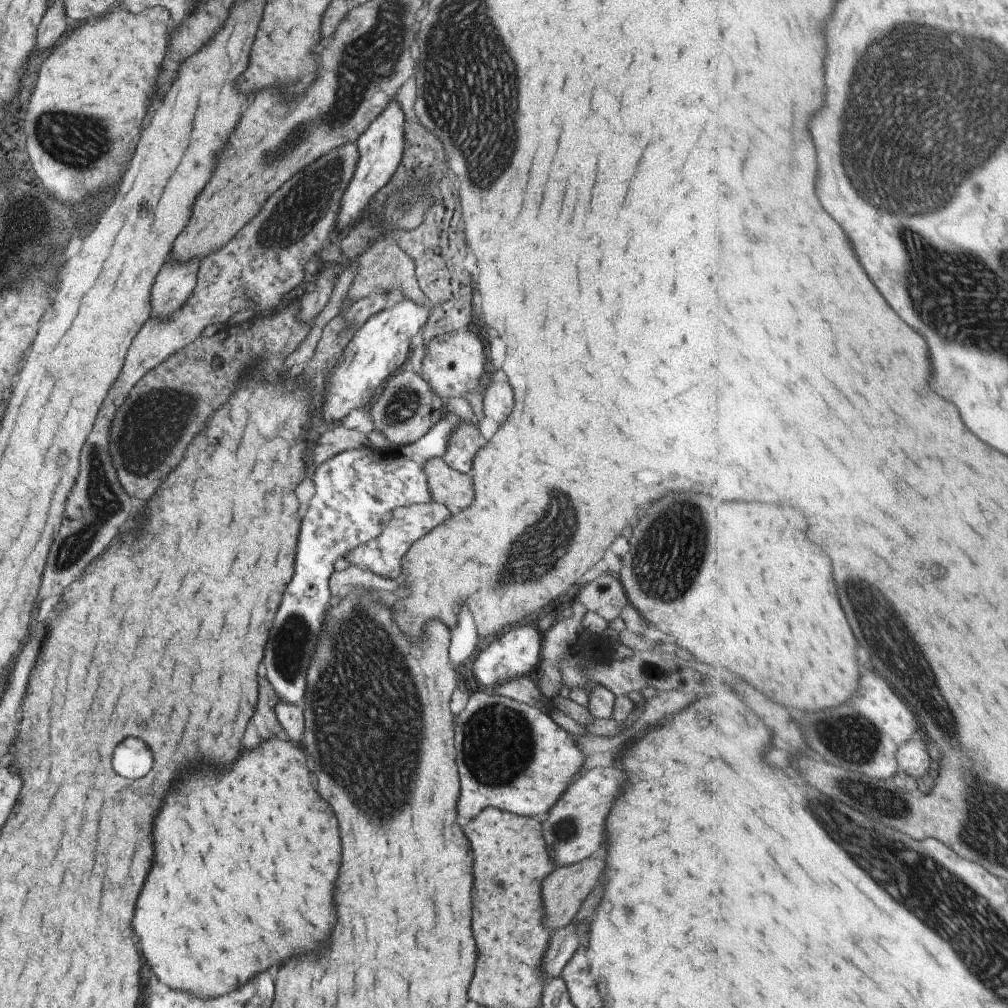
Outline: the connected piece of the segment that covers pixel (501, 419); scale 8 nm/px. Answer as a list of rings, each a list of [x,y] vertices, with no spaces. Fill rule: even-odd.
[[[491,381],[482,394],[482,412],[489,420],[501,425],[507,420],[513,408],[511,388],[505,382]]]

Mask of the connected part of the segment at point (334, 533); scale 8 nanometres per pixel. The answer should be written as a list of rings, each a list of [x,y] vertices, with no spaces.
[[[445,412],[435,426],[411,444],[390,444],[387,448],[361,445],[338,452],[315,468],[315,492],[301,522],[293,580],[283,592],[261,660],[265,676],[279,701],[299,705],[305,694],[305,670],[320,638],[330,602],[334,600],[327,581],[334,572],[335,560],[358,544],[379,536],[380,524],[394,508],[431,501],[422,466],[427,459],[442,456],[451,431],[459,423],[458,416]]]

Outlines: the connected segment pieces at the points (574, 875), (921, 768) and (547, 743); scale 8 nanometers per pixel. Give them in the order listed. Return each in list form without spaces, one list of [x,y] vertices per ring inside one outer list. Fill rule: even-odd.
[[[587,858],[576,862],[572,865],[553,868],[553,870],[541,882],[541,900],[543,900],[543,912],[545,912],[545,922],[543,926],[553,934],[559,928],[567,926],[571,922],[571,918],[575,916],[577,908],[581,906],[581,902],[587,898],[587,894],[591,892],[592,887],[600,880],[599,872],[603,870],[603,862],[597,859]],[[575,892],[579,896],[575,896]],[[583,894],[583,896],[581,896]]]
[[[921,736],[906,742],[898,750],[898,761],[903,772],[915,778],[927,776],[931,770],[931,754],[927,742]]]
[[[481,690],[468,696],[465,708],[455,720],[455,752],[457,752],[455,762],[461,782],[461,792],[455,806],[459,826],[463,826],[485,806],[522,817],[540,819],[555,801],[559,801],[560,794],[583,770],[585,762],[585,757],[573,746],[571,735],[559,728],[549,714],[536,710],[527,703]]]

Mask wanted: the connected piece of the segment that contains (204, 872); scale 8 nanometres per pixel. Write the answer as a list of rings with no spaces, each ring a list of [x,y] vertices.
[[[275,737],[273,740],[261,742],[255,750],[245,752],[235,760],[229,772],[223,772],[215,776],[215,770],[199,770],[195,774],[189,774],[179,782],[167,796],[165,804],[161,806],[155,822],[153,822],[153,838],[155,838],[155,856],[149,876],[145,878],[145,884],[139,892],[135,914],[131,920],[131,926],[135,934],[139,936],[139,948],[141,956],[153,970],[159,982],[163,982],[171,990],[190,994],[198,999],[216,999],[221,995],[233,992],[235,988],[241,988],[245,982],[249,982],[253,976],[267,968],[281,966],[287,958],[303,956],[303,954],[315,954],[321,948],[325,948],[329,940],[331,926],[335,926],[335,902],[333,902],[333,884],[341,866],[341,848],[339,848],[339,834],[337,834],[337,822],[335,816],[325,804],[325,800],[313,790],[309,782],[309,772],[303,754],[287,744],[289,740]]]

